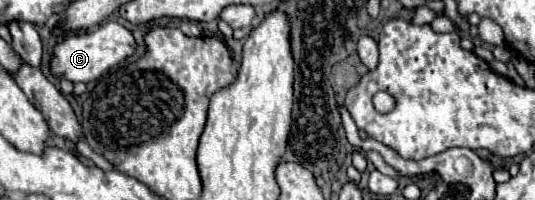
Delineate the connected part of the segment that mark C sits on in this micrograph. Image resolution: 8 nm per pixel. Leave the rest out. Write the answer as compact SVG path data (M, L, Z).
M109 21L105 25L99 25L95 31L67 35L67 39L63 39L53 47L49 69L59 79L69 79L71 83L89 83L99 79L113 65L131 57L133 51L135 51L135 39L131 31L115 21Z

